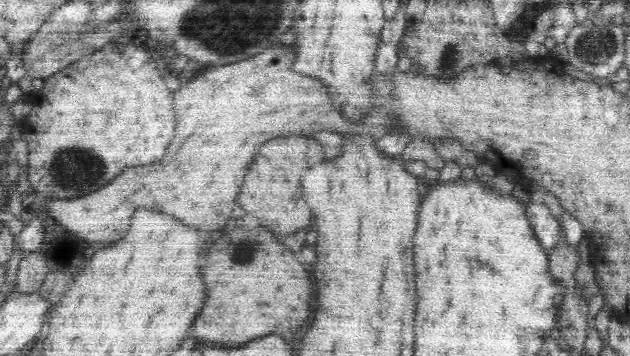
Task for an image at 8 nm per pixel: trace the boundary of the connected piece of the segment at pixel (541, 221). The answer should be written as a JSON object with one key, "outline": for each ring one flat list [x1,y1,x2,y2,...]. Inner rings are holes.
{"outline":[[538,201,526,204,526,215,542,248,551,249,560,240,561,221,554,217,548,206]]}

